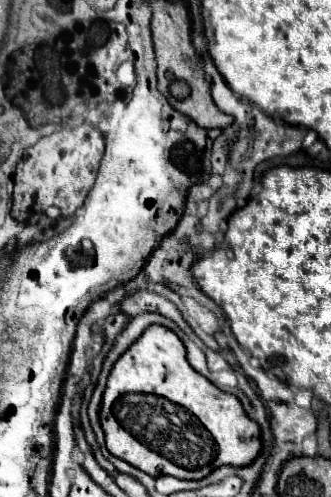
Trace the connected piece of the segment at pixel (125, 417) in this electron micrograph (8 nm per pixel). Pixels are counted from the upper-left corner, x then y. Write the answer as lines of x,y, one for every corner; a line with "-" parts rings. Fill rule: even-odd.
152,325
114,363
102,399
100,421
108,451
148,473
198,481
218,467
250,465
260,449
260,427
252,421
236,395
220,391
186,363
186,349
170,329
-
126,391
142,391
168,401
126,401

